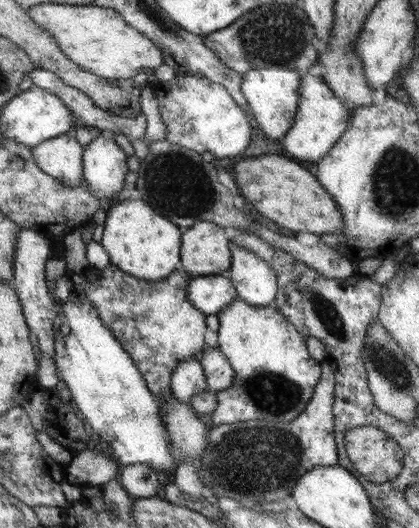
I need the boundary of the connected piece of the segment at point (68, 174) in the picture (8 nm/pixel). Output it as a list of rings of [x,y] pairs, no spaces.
[[[61,135],[31,149],[40,169],[50,173],[66,186],[82,183],[82,146],[74,138]]]

